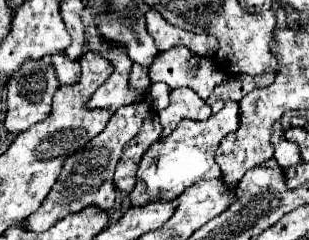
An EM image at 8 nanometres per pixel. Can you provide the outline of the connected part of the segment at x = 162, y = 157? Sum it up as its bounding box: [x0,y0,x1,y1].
[129,101,239,207]

